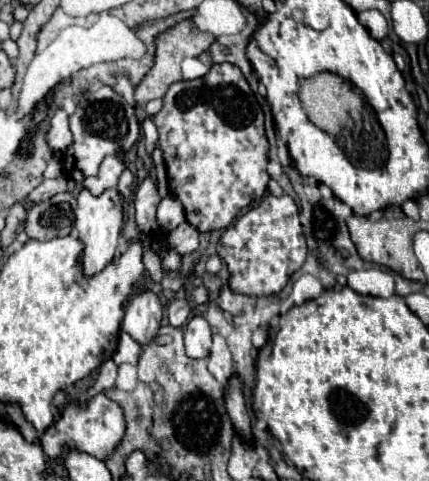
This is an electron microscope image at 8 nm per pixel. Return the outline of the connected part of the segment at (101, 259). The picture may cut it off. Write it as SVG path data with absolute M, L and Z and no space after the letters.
M83 189L77 197L79 207L75 211L75 235L85 245L83 249L83 273L85 277L91 277L99 271L103 271L117 255L119 247L119 233L123 227L123 207L121 197L115 189L107 189L103 195L93 197L87 189Z

